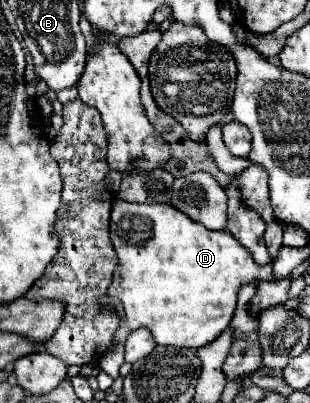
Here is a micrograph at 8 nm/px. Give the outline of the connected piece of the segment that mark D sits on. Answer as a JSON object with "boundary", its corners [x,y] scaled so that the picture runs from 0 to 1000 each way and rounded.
{"boundary":[[[387,494],[368,499],[361,509],[361,543],[355,543],[355,588],[361,588],[361,603],[368,603],[368,618],[381,628],[381,658],[368,667],[368,692],[355,702],[355,717],[348,717],[348,732],[374,732],[387,747],[394,747],[394,762],[400,762],[400,797],[387,801],[381,821],[368,826],[361,836],[361,851],[381,856],[381,851],[400,851],[406,836],[419,831],[419,821],[432,816],[452,816],[452,811],[471,811],[490,831],[497,831],[497,846],[510,856],[561,856],[561,861],[613,861],[613,866],[645,866],[671,851],[684,851],[742,801],[748,792],[748,772],[761,762],[761,722],[787,707],[787,702],[806,702],[819,692],[832,692],[832,658],[819,653],[813,633],[748,588],[735,583],[735,573],[677,573],[665,568],[658,558],[639,558],[632,548],[606,543],[594,529],[568,524],[555,509],[439,509],[439,504],[400,504]]]}

